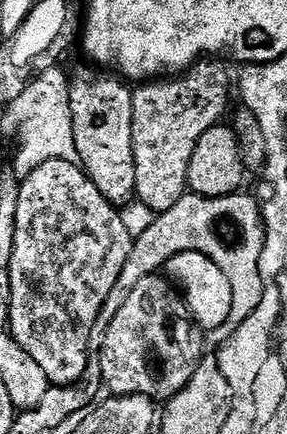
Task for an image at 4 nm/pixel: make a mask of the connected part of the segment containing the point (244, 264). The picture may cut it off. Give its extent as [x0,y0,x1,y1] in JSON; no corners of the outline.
[102,191,266,346]

